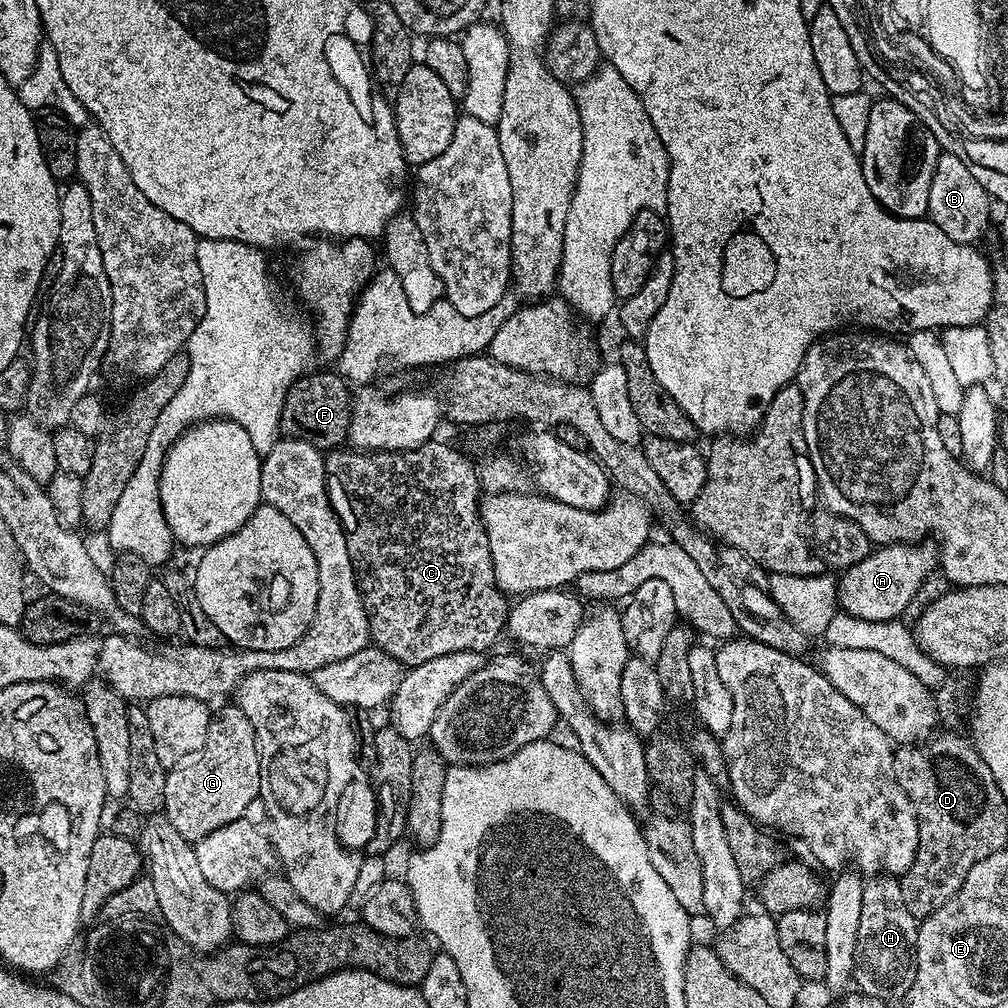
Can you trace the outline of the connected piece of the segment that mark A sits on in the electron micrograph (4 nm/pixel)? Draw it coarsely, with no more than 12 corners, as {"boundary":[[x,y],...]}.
{"boundary":[[935,543],[877,547],[843,569],[839,611],[903,617],[937,571]]}

